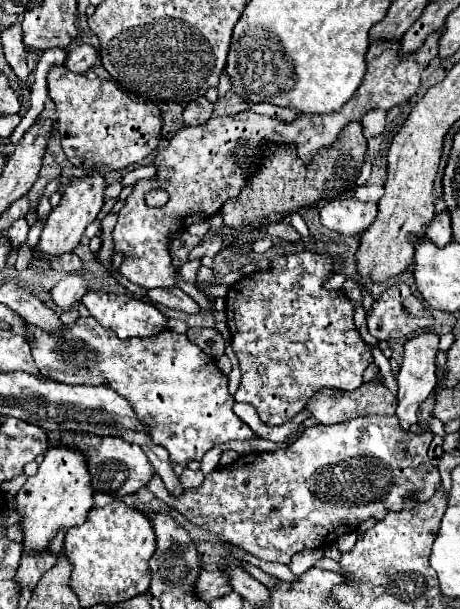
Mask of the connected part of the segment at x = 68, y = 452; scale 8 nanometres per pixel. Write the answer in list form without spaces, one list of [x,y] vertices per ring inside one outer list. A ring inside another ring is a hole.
[[[63,443],[49,447],[37,475],[29,477],[17,493],[17,513],[23,515],[21,527],[25,533],[25,549],[43,551],[45,547],[49,547],[57,529],[71,529],[85,523],[91,509],[93,489],[87,469],[87,455],[77,451],[77,447],[67,447]]]

